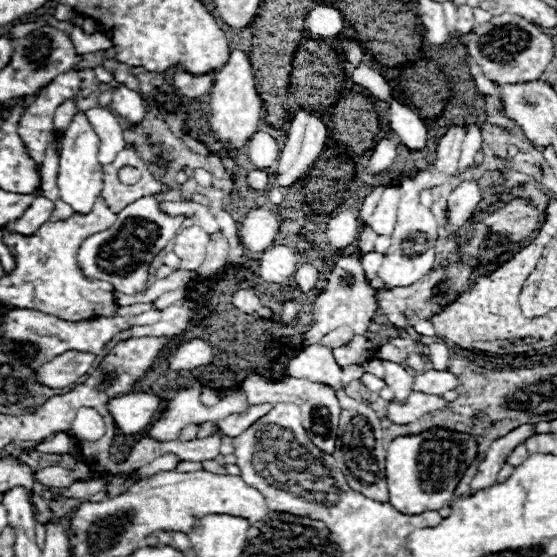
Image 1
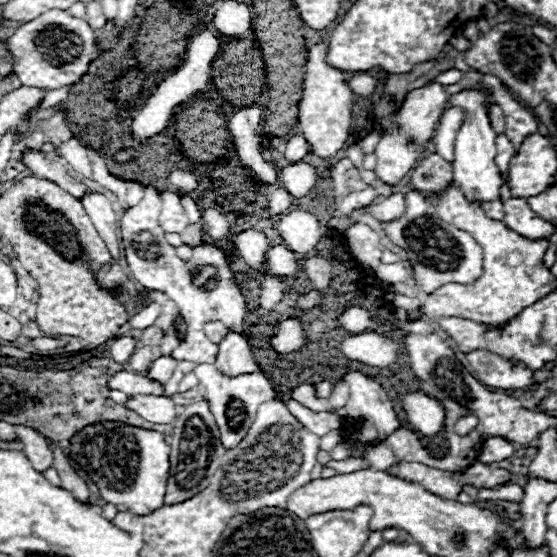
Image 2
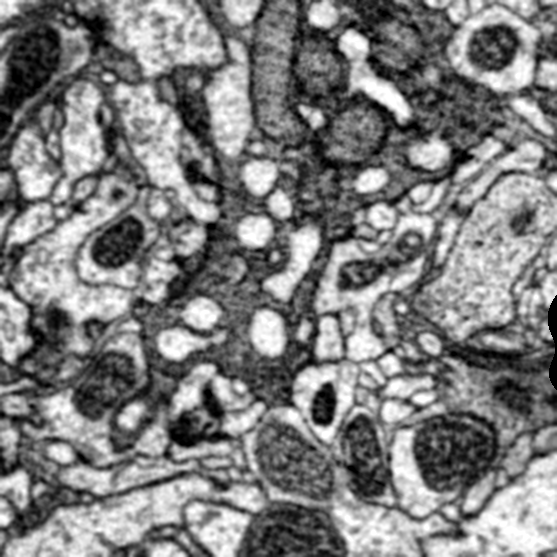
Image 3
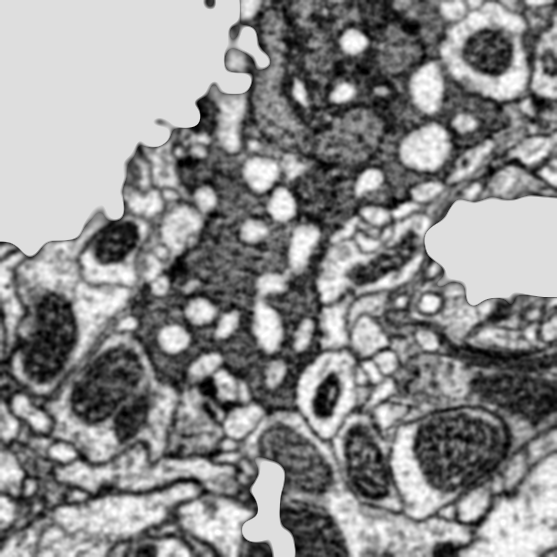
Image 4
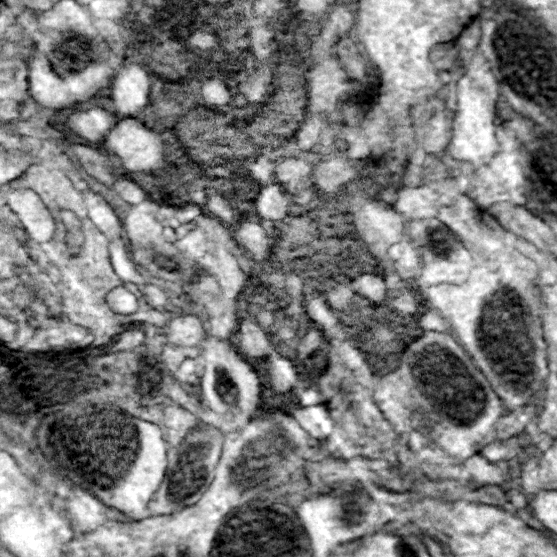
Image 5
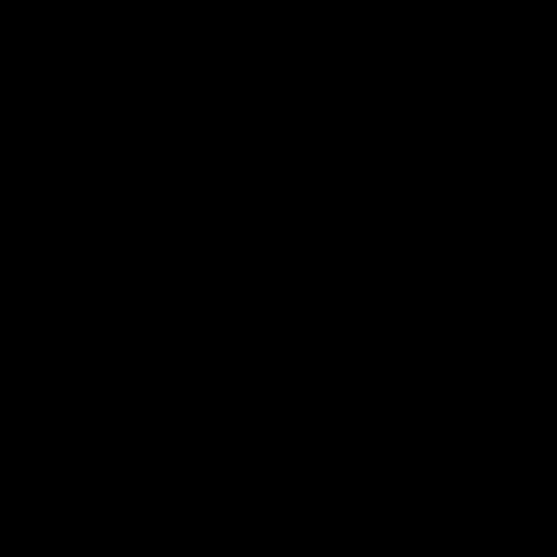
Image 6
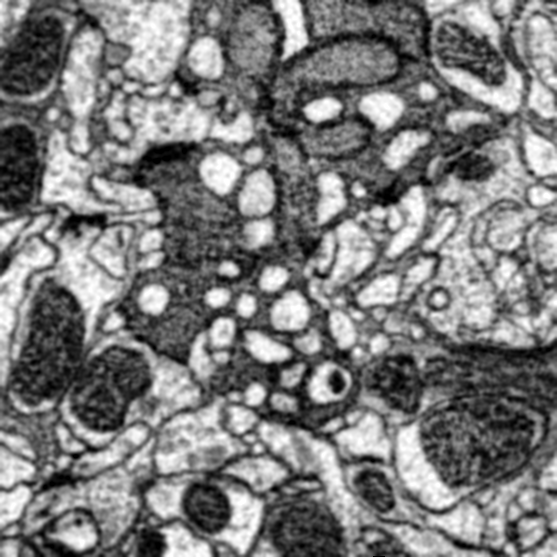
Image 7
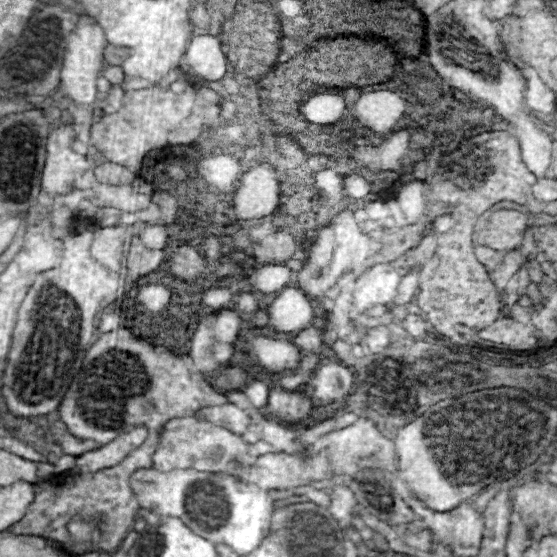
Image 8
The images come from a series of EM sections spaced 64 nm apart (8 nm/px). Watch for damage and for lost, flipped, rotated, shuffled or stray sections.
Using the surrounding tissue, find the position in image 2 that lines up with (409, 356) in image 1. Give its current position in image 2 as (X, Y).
(147, 356)

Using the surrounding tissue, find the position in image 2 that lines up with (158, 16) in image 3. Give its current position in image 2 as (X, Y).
(398, 16)

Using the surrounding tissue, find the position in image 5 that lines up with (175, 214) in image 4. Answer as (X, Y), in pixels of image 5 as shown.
(381, 214)

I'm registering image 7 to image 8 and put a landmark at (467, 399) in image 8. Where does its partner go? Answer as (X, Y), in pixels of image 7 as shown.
(467, 399)

